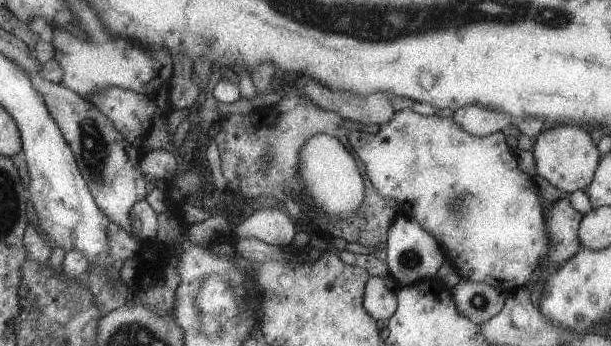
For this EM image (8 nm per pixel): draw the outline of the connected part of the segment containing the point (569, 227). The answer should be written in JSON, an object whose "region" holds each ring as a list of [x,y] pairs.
{"region":[[[558,199],[548,208],[545,218],[545,235],[548,246],[545,255],[539,260],[538,268],[556,267],[569,259],[578,248],[577,228],[583,214],[575,211],[567,199]]]}

